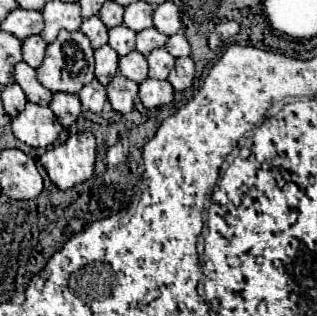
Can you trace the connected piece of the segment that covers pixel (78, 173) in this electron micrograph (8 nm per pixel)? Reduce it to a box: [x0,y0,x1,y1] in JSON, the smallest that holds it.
[39,131,95,189]

